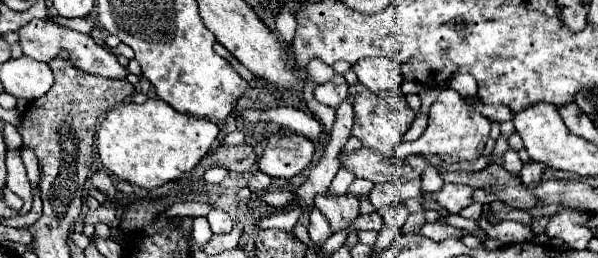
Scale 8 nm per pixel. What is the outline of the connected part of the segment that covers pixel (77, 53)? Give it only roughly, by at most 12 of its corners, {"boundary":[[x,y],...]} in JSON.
{"boundary":[[50,20],[20,28],[26,56],[50,62],[62,50],[88,72],[125,79],[127,68],[88,34]]}

